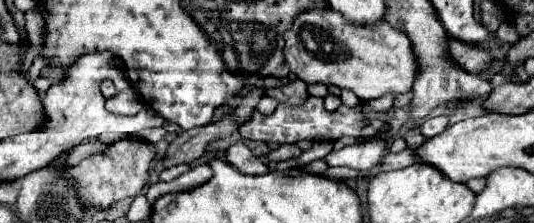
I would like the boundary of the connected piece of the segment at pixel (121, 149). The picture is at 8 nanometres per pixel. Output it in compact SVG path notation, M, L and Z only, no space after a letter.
M125 139L109 145L103 155L95 155L83 159L77 167L73 167L73 179L79 185L79 197L87 207L109 207L119 199L135 197L143 191L149 179L149 163L156 154L154 144L147 141Z

